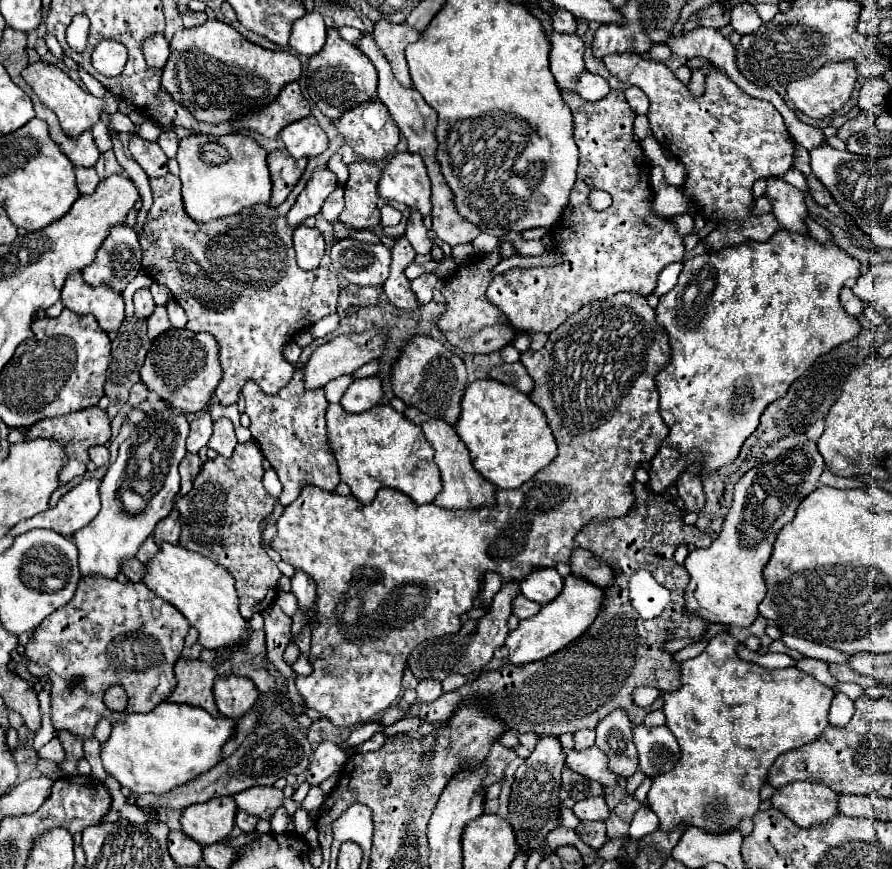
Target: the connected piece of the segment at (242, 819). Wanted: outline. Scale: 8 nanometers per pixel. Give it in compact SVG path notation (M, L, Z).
M238 812L236 816L236 826L242 830L242 832L254 832L256 830L256 824L258 824L258 818L256 816L250 816L246 812Z

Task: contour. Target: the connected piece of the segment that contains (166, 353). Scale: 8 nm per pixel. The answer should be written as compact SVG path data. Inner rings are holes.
M170 328L162 332L150 346L148 356L140 368L140 380L148 390L156 392L172 408L180 412L196 414L208 406L214 388L222 378L222 368L218 360L218 344L212 336L200 332L194 334L186 328Z

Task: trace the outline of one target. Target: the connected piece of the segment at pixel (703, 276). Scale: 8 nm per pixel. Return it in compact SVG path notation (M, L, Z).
M778 230L772 234L772 238L768 242L742 242L736 246L728 246L726 250L718 250L718 252L706 252L700 256L694 256L690 260L684 262L684 270L678 278L678 284L664 296L660 296L658 308L656 308L656 316L658 316L658 324L666 328L668 336L670 336L670 348L672 348L672 358L670 364L656 376L656 388L660 394L660 416L666 422L666 426L670 428L670 434L666 436L666 440L662 442L662 446L658 448L658 454L652 460L652 468L650 468L650 482L648 488L656 494L664 492L668 486L672 486L676 482L676 478L684 472L684 468L690 462L700 462L702 464L702 472L714 472L726 464L730 464L732 460L736 460L740 446L744 444L744 440L756 430L758 426L758 418L760 414L766 410L766 406L778 398L782 398L790 384L804 374L816 358L828 354L834 346L848 342L852 338L858 336L860 332L860 324L854 316L846 314L844 308L840 306L838 294L844 288L846 282L850 282L850 278L858 278L860 276L860 262L856 258L852 258L846 250L838 248L834 244L834 240L828 240L824 244L816 242L814 238L806 236L806 234L796 234L796 232L788 232L788 230Z

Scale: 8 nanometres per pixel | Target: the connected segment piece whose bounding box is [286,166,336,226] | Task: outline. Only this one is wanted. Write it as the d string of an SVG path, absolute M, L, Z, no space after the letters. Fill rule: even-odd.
M328 166L316 168L316 172L308 180L306 188L300 192L296 204L288 212L288 216L286 216L288 224L298 226L304 218L316 216L320 212L324 200L328 198L328 194L332 194L334 190L336 190L336 176L328 170Z

